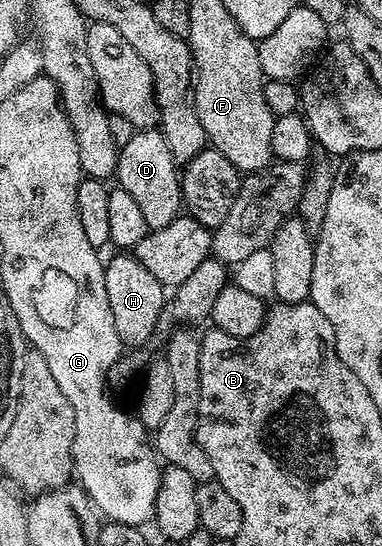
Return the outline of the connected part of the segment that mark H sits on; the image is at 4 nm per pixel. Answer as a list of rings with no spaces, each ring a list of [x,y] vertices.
[[[113,254],[105,264],[107,302],[111,302],[111,314],[115,317],[115,330],[122,345],[143,344],[157,328],[157,322],[167,306],[167,289],[164,284],[132,254]]]

